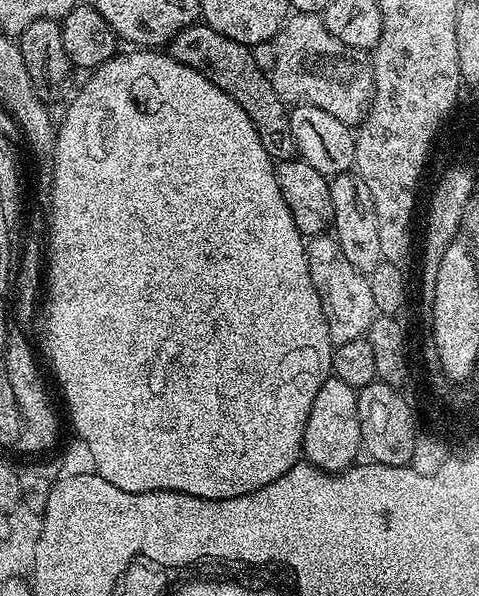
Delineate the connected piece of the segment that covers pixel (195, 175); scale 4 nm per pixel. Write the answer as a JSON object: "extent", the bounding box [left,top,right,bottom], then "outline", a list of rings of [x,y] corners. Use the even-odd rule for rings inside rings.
{"extent":[43,50,333,500],"outline":[[[129,50],[112,56],[98,68],[88,73],[89,80],[83,83],[81,100],[73,104],[73,112],[69,112],[69,120],[65,120],[65,128],[61,128],[61,136],[57,147],[57,188],[53,188],[53,217],[51,218],[51,263],[49,263],[49,320],[43,322],[43,343],[49,344],[51,364],[57,367],[59,382],[65,384],[67,407],[73,408],[73,421],[82,437],[89,440],[89,449],[97,456],[99,471],[105,472],[111,486],[119,486],[119,490],[128,492],[182,492],[204,500],[226,500],[239,498],[243,494],[251,494],[251,490],[259,490],[282,474],[287,474],[291,466],[302,459],[305,431],[307,430],[307,414],[311,414],[311,406],[315,403],[315,394],[319,394],[319,386],[328,380],[333,371],[333,350],[331,334],[327,330],[327,318],[323,314],[323,306],[319,302],[319,294],[315,290],[315,282],[311,282],[309,269],[309,253],[306,237],[295,226],[295,218],[291,218],[291,210],[287,210],[287,202],[283,202],[283,190],[279,190],[275,161],[263,150],[263,142],[259,142],[259,134],[247,118],[243,106],[235,102],[219,86],[212,84],[203,73],[192,66],[183,66],[173,56],[161,50]]]}

